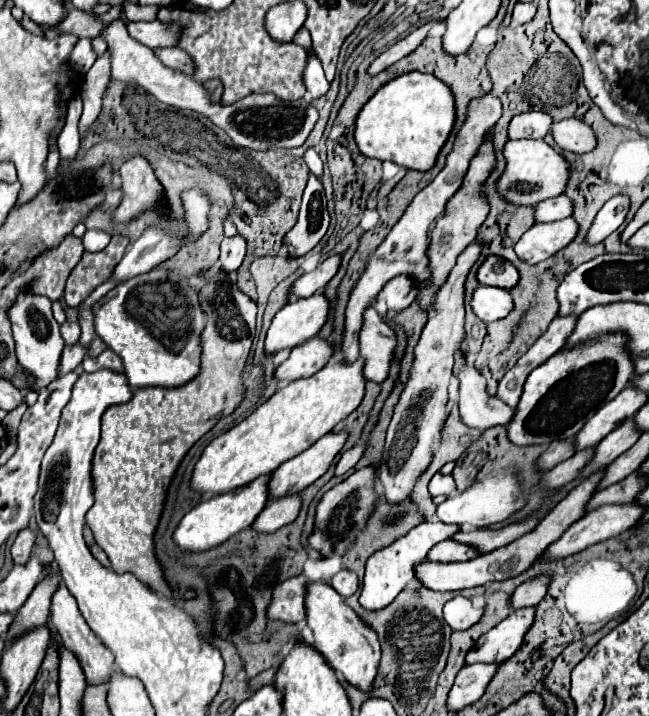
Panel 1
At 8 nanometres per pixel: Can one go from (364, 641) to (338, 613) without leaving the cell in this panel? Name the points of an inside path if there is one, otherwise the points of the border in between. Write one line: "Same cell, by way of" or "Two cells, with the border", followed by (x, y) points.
Same cell, by way of (358, 640)

